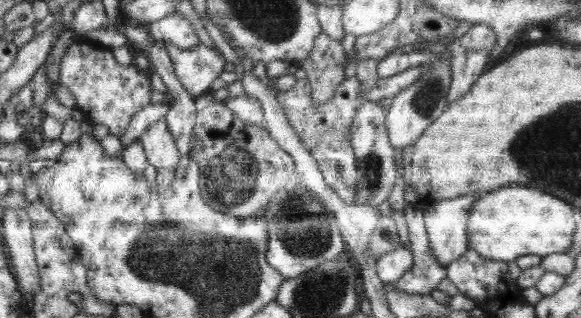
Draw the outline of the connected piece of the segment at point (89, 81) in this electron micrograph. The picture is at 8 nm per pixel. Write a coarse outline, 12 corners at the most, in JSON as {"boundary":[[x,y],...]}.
{"boundary":[[74,40],[60,84],[92,124],[122,138],[151,79]]}

